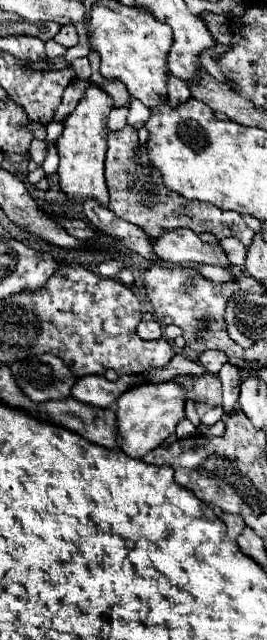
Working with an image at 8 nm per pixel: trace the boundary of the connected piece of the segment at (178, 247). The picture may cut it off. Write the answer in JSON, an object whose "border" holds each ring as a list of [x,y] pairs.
{"border":[[[186,228],[162,234],[158,240],[152,240],[152,244],[154,252],[170,264],[210,264],[222,268],[232,266],[220,244],[206,244],[198,238],[198,234]]]}

